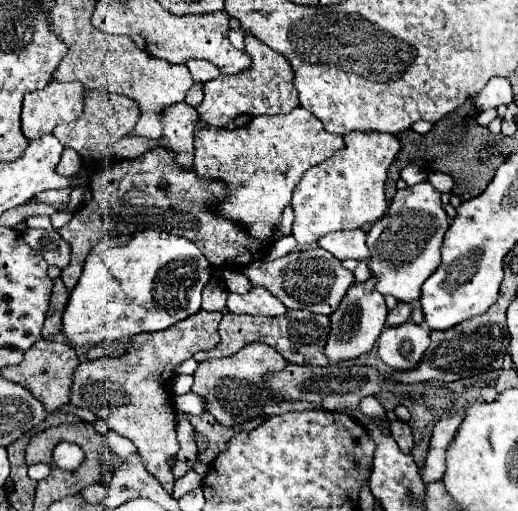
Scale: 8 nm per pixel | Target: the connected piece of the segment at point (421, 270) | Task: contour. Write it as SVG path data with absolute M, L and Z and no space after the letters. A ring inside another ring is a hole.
M429 181L397 189L387 213L367 233L371 251L367 265L371 277L377 281L373 289L383 297L393 295L399 303L417 301L421 285L441 265L441 245L447 229L449 217L443 211L441 193Z

